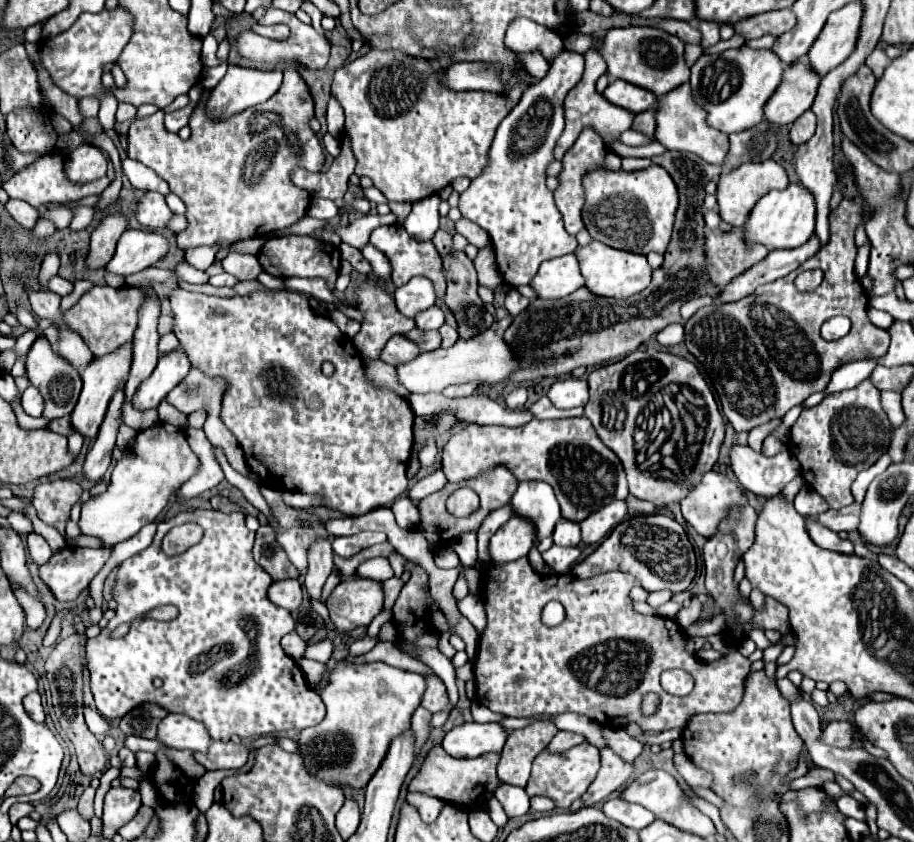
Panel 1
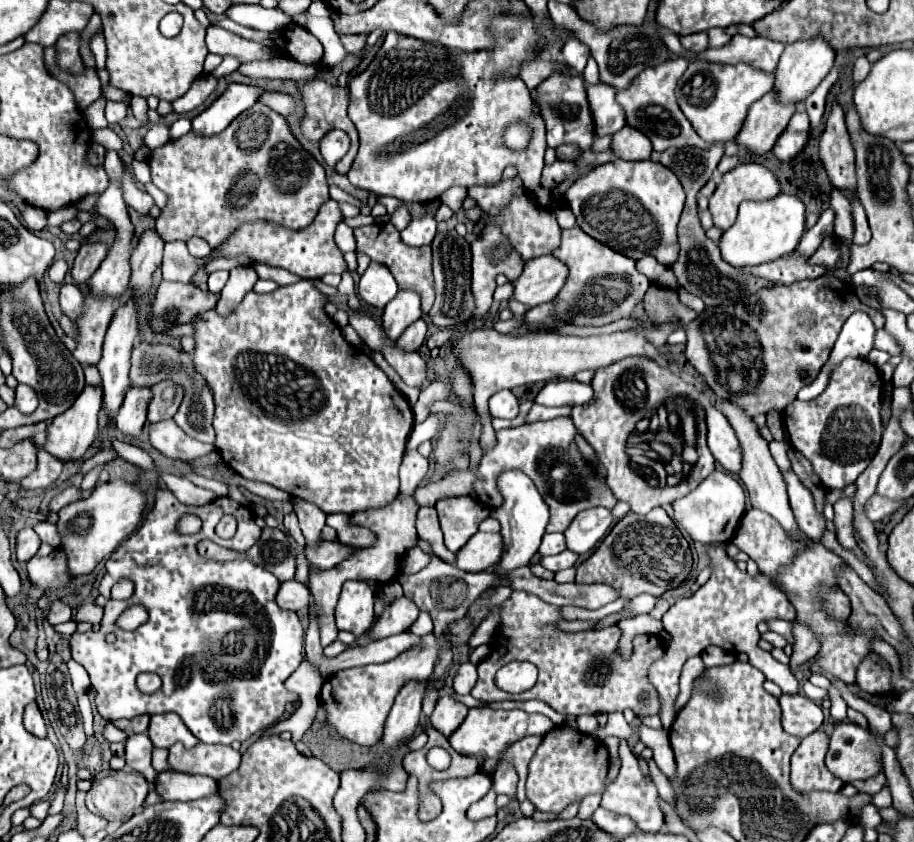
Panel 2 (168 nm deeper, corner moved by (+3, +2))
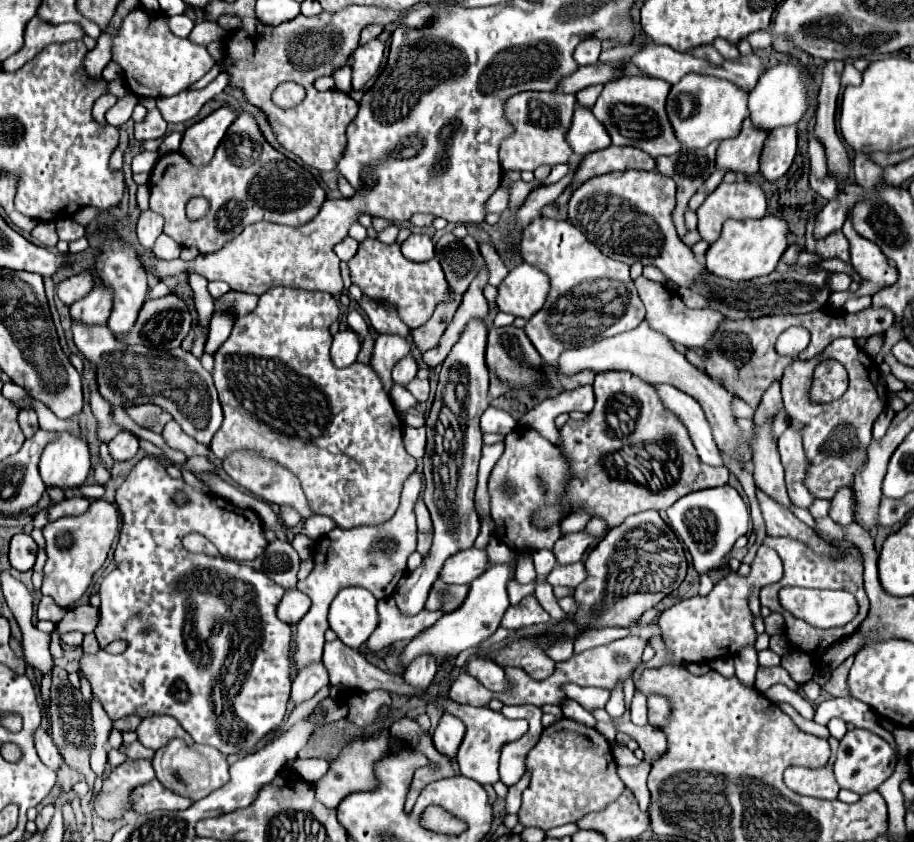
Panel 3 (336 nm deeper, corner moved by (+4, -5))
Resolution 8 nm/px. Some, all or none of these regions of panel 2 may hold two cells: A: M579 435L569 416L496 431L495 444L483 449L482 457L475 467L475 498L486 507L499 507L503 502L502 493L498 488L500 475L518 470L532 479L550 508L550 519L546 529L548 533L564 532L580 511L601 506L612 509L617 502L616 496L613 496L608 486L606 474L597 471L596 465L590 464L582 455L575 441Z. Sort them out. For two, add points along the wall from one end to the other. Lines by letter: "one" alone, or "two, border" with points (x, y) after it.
A: one

